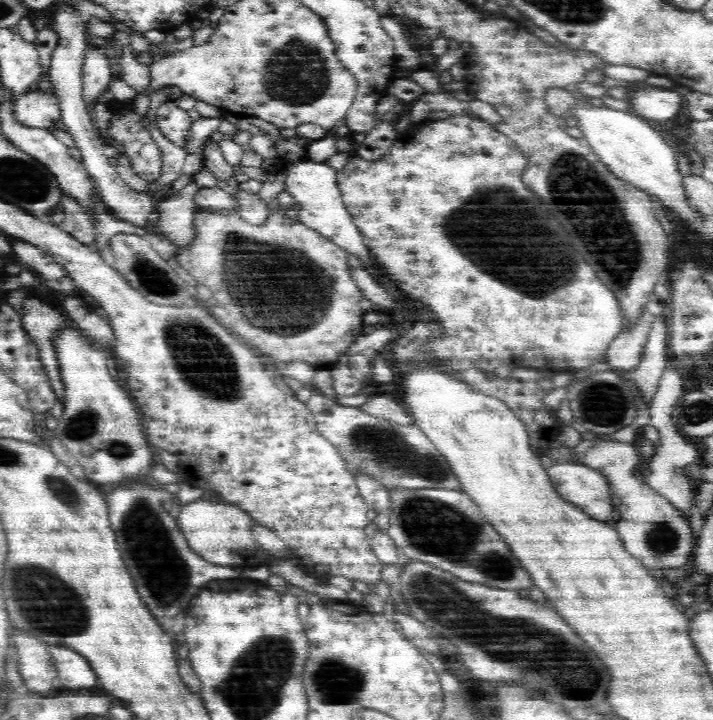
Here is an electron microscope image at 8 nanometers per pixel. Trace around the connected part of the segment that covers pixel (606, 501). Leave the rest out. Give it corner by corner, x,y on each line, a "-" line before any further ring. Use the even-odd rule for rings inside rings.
572,460
557,463
546,469
549,482
566,501
576,504
588,516
600,520
615,520
612,512
617,514
616,508
610,501
610,487
604,475
597,470
587,467
582,462

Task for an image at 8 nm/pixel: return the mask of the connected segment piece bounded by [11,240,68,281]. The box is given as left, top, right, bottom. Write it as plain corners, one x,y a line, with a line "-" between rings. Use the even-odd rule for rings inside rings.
14,240
11,245
11,252
16,254
22,266
36,271
44,279
60,281
68,276
65,269
40,248
21,240

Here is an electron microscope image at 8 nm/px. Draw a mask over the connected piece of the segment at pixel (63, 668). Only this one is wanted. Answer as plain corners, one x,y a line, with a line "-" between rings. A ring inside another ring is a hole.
48,646
52,662
56,665
57,683
61,687
76,689
90,688
98,684
97,675
88,664
88,660
72,647

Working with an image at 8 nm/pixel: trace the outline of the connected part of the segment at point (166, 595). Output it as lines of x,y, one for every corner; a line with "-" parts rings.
130,482
115,488
105,498
111,527
120,538
120,552
124,552
124,560
128,560
128,572
136,576
140,596
144,596
144,604
160,616
160,624
182,614
182,610
188,608
184,604
188,604
206,582
240,577
240,568
208,562
189,547
177,519
164,508
164,502
172,500
167,490

